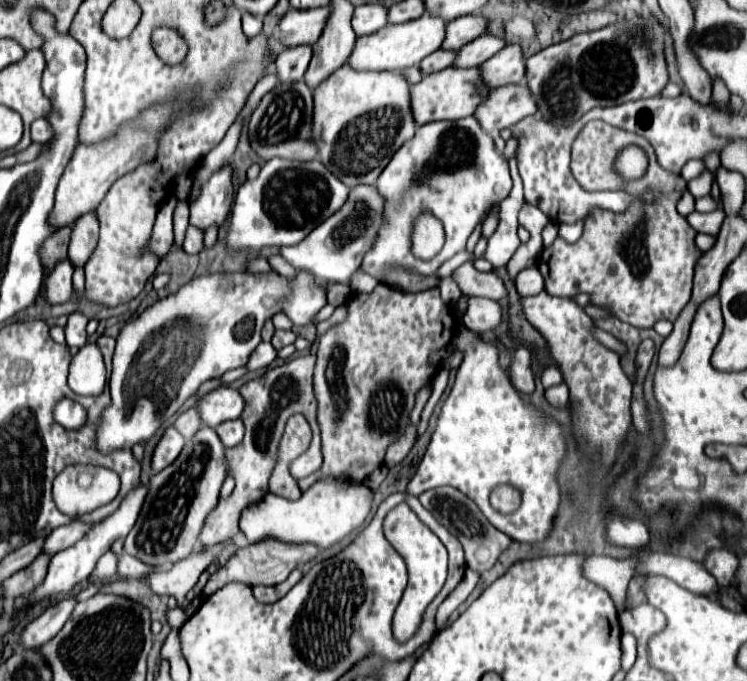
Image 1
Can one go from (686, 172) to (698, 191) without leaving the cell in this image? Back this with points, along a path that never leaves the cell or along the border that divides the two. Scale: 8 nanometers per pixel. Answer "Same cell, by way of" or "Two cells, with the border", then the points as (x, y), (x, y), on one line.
Two cells, with the border (688, 182), (691, 181), (691, 179), (698, 177), (706, 168)

